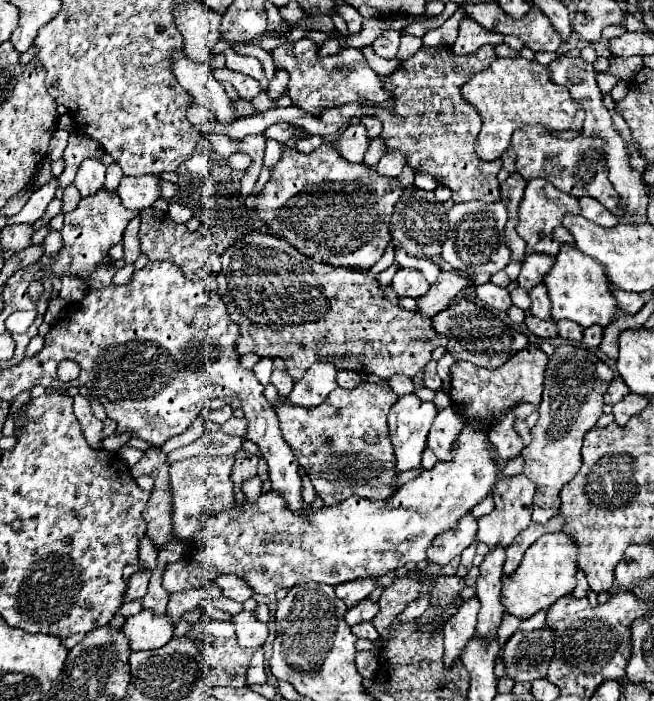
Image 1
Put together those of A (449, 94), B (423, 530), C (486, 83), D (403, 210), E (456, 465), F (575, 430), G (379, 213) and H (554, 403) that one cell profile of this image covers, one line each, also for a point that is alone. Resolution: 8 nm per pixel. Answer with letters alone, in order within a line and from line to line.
A
B E
C
D
F H
G

